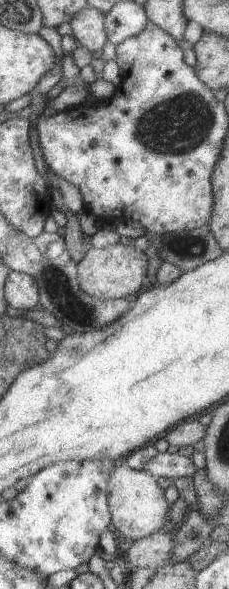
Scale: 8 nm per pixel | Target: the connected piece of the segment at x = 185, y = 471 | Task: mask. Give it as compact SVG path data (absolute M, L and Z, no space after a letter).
M157 453L152 459L147 461L143 470L154 477L164 477L175 480L180 476L193 476L196 471L189 457L177 453Z

